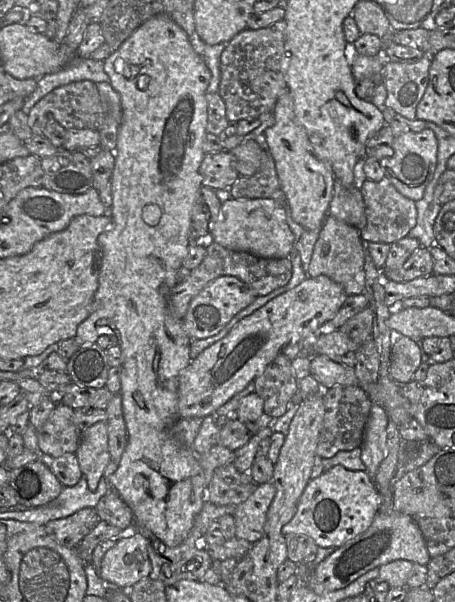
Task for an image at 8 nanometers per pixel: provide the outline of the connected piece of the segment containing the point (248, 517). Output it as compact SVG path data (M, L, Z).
M272 481L257 485L250 497L237 505L232 515L235 520L236 537L252 545L264 533L267 511L275 497L276 487Z

